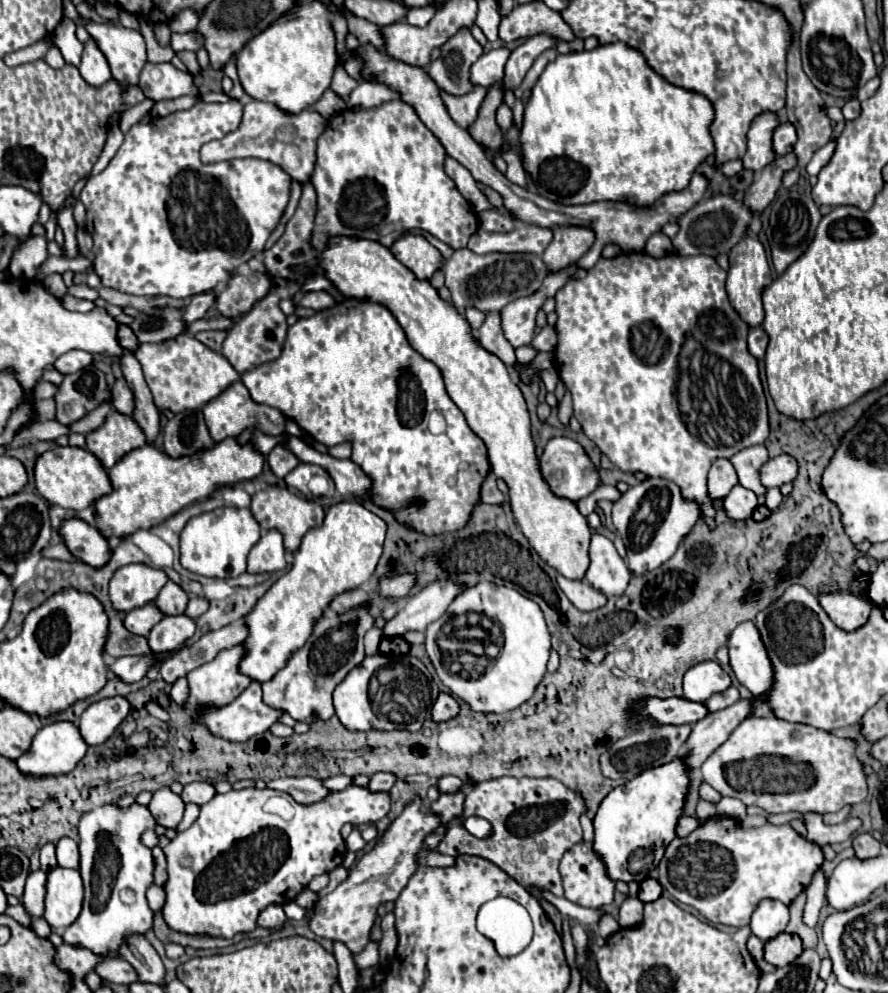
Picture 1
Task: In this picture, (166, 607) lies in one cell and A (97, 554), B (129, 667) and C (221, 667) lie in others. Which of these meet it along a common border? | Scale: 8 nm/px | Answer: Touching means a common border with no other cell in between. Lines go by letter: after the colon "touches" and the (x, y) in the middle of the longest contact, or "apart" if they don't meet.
A: apart
B: apart
C: apart

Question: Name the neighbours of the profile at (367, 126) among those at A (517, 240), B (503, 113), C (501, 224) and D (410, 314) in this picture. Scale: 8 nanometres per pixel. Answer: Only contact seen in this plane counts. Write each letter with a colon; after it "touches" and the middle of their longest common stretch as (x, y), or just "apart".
A: touches (470, 236)
B: apart
C: touches (478, 220)
D: touches (349, 236)

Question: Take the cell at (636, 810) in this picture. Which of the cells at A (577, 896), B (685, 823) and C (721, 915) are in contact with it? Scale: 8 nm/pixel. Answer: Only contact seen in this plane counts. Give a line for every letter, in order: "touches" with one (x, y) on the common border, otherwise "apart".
A: touches (603, 862)
B: touches (677, 824)
C: touches (665, 850)

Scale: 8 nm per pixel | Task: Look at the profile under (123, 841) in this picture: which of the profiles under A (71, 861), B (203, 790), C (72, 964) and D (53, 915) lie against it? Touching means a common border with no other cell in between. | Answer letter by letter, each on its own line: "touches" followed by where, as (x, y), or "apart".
A: touches (78, 854)
B: apart
C: touches (85, 948)
D: touches (82, 901)

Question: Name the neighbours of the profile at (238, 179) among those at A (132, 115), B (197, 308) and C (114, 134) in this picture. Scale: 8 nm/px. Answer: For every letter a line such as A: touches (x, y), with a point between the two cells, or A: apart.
A: touches (135, 124)
B: touches (201, 292)
C: touches (111, 159)

